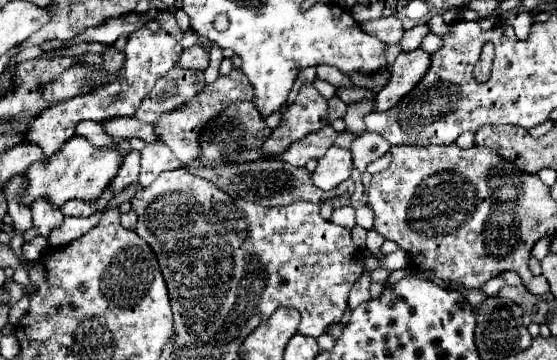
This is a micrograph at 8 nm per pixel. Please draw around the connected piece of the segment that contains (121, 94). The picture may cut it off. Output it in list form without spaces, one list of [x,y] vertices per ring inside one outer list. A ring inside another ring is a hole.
[[[142,27],[134,33],[130,33],[124,53],[126,53],[126,63],[120,73],[120,79],[116,79],[100,89],[94,89],[92,93],[86,93],[82,97],[74,97],[74,99],[58,103],[50,109],[44,109],[38,117],[32,119],[32,125],[22,135],[24,141],[38,145],[42,149],[42,153],[46,153],[46,157],[50,157],[64,145],[64,141],[68,141],[68,137],[76,135],[74,127],[82,119],[104,121],[104,119],[112,119],[112,117],[120,117],[120,115],[132,117],[136,107],[140,105],[140,101],[152,91],[154,83],[174,67],[174,63],[178,61],[180,53],[182,53],[182,47],[178,45],[176,37],[166,31],[160,29],[158,33],[152,33]]]

